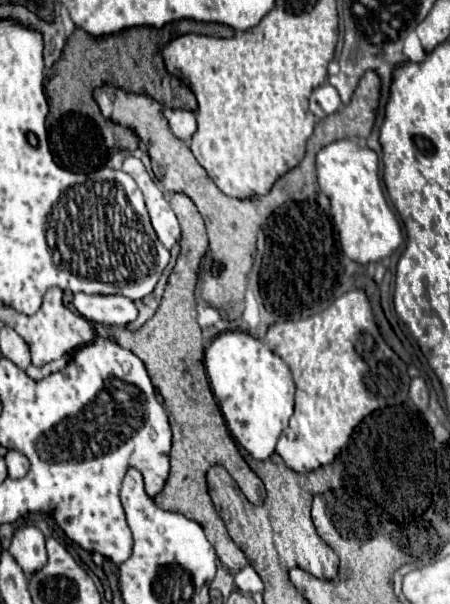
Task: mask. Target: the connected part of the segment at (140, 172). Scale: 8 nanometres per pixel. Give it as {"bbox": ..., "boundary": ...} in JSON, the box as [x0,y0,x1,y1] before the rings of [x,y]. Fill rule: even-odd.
{"bbox":[122,156,180,248],"boundary":[[[132,156],[126,158],[122,170],[128,172],[136,180],[138,188],[142,190],[144,200],[146,200],[146,208],[150,212],[152,226],[154,226],[160,242],[166,248],[172,248],[180,238],[180,224],[178,224],[178,218],[172,212],[168,200],[164,198],[162,190],[152,182],[152,178],[148,176],[144,164],[138,158],[132,158]]]}

